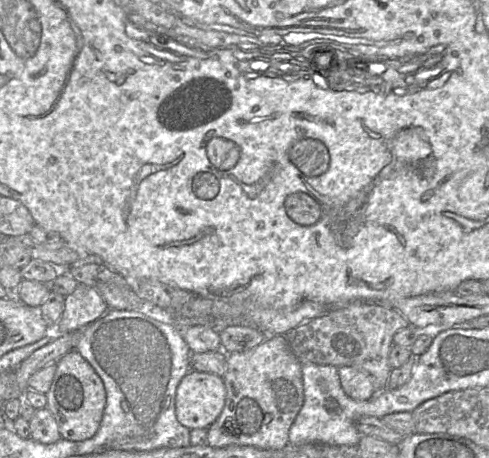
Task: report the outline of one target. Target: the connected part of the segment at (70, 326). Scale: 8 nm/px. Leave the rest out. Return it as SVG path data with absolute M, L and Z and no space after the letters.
M79 283L76 289L65 297L64 311L55 331L58 334L79 332L101 318L107 310L107 303L96 289Z

